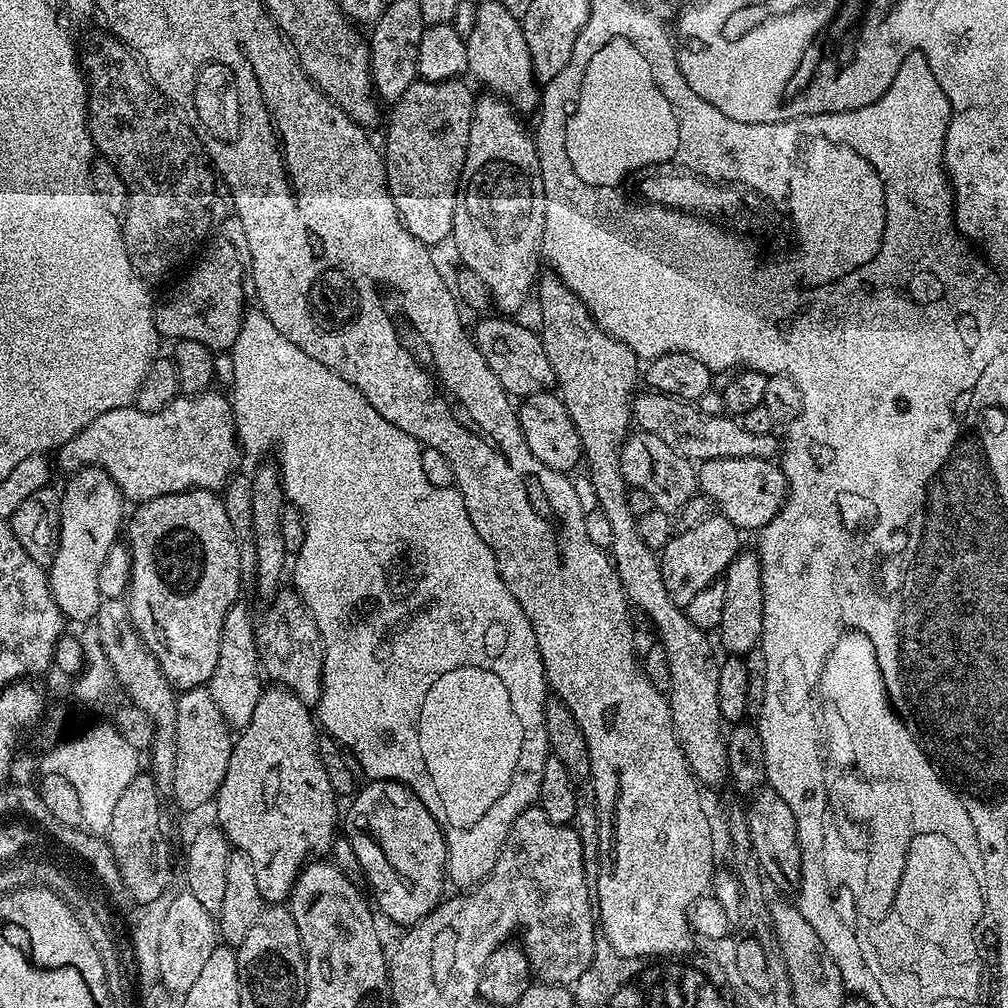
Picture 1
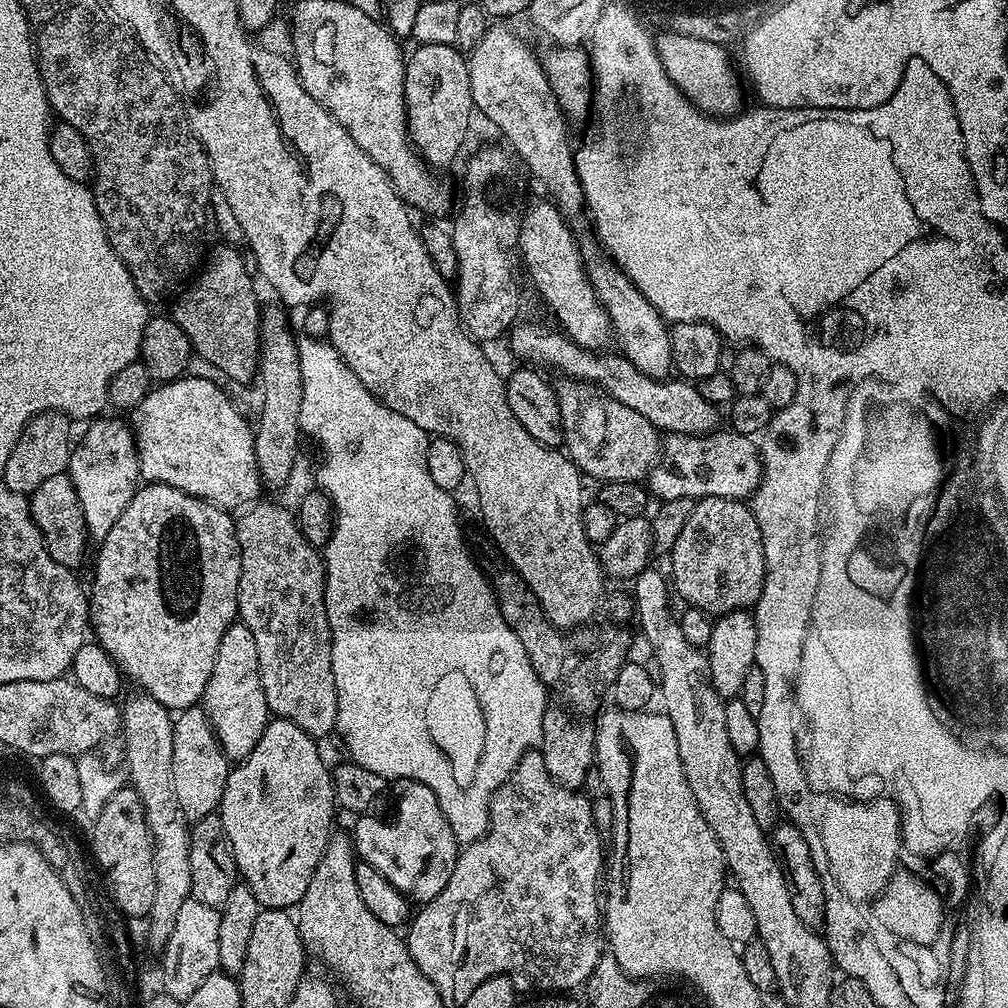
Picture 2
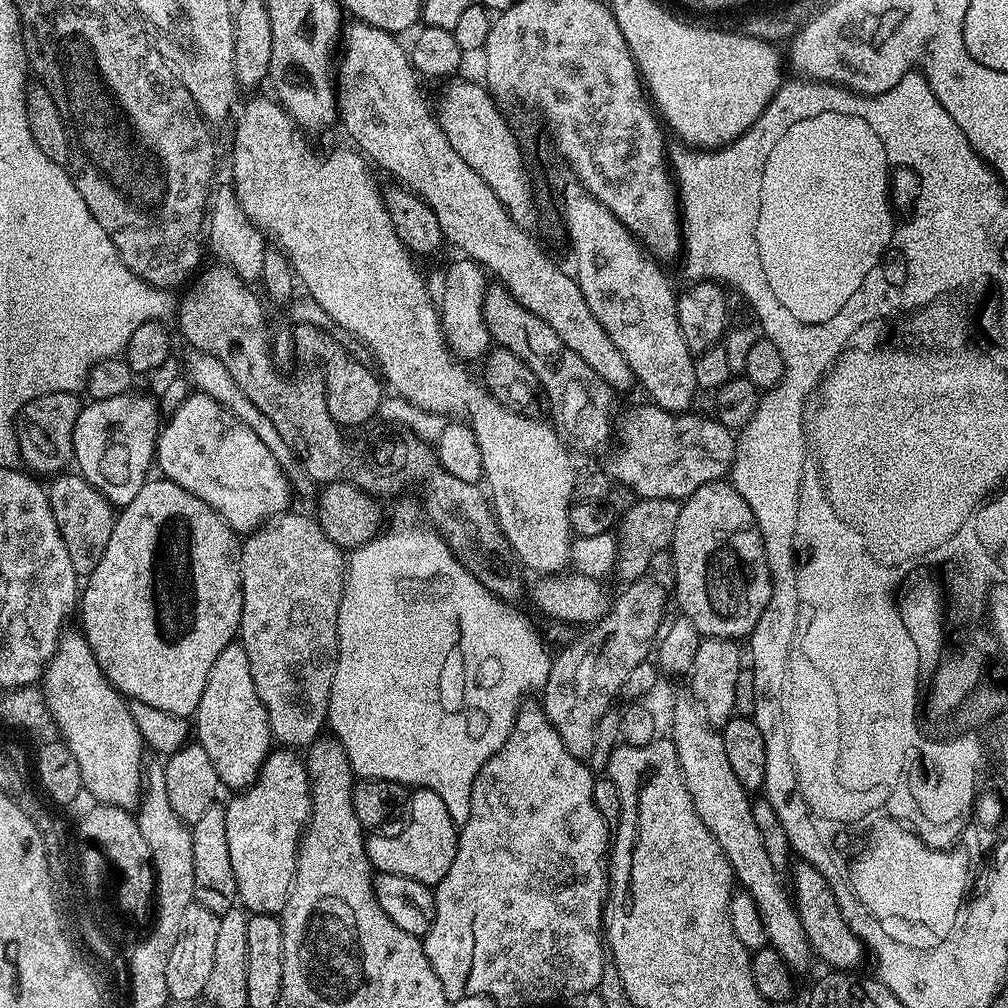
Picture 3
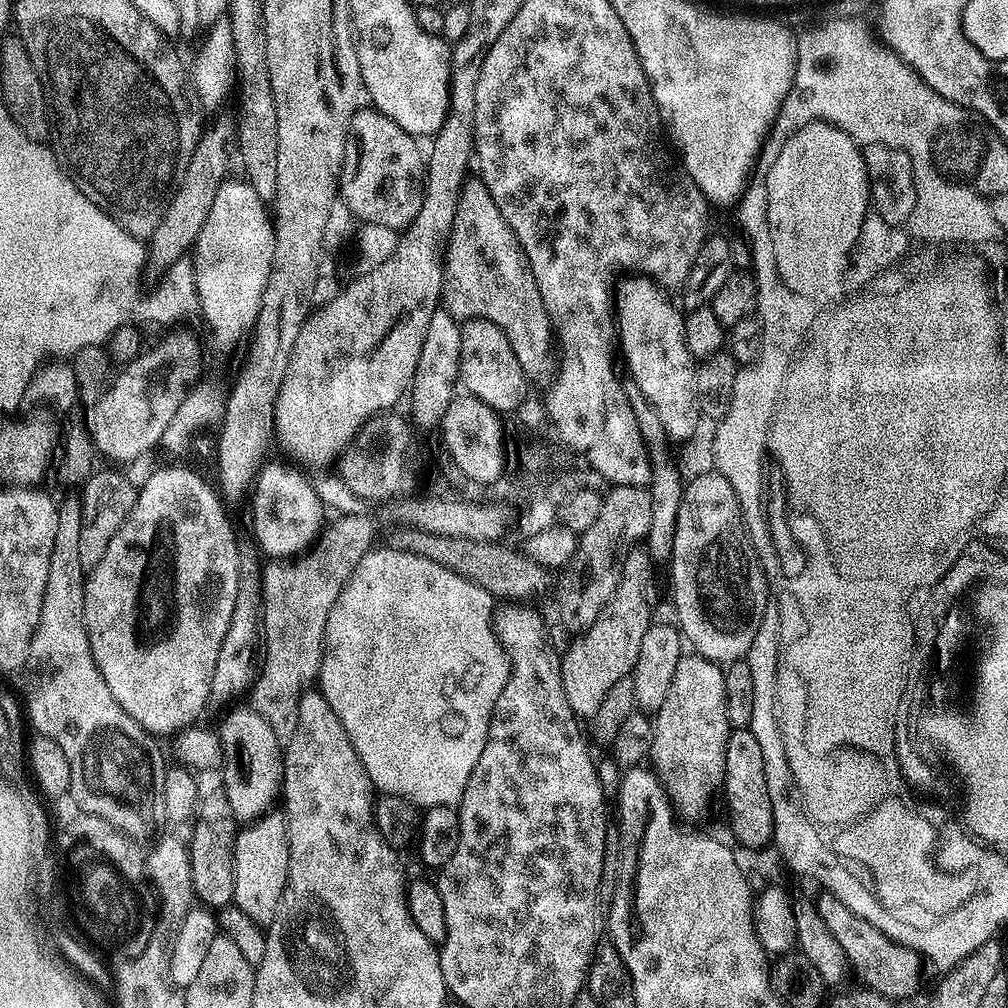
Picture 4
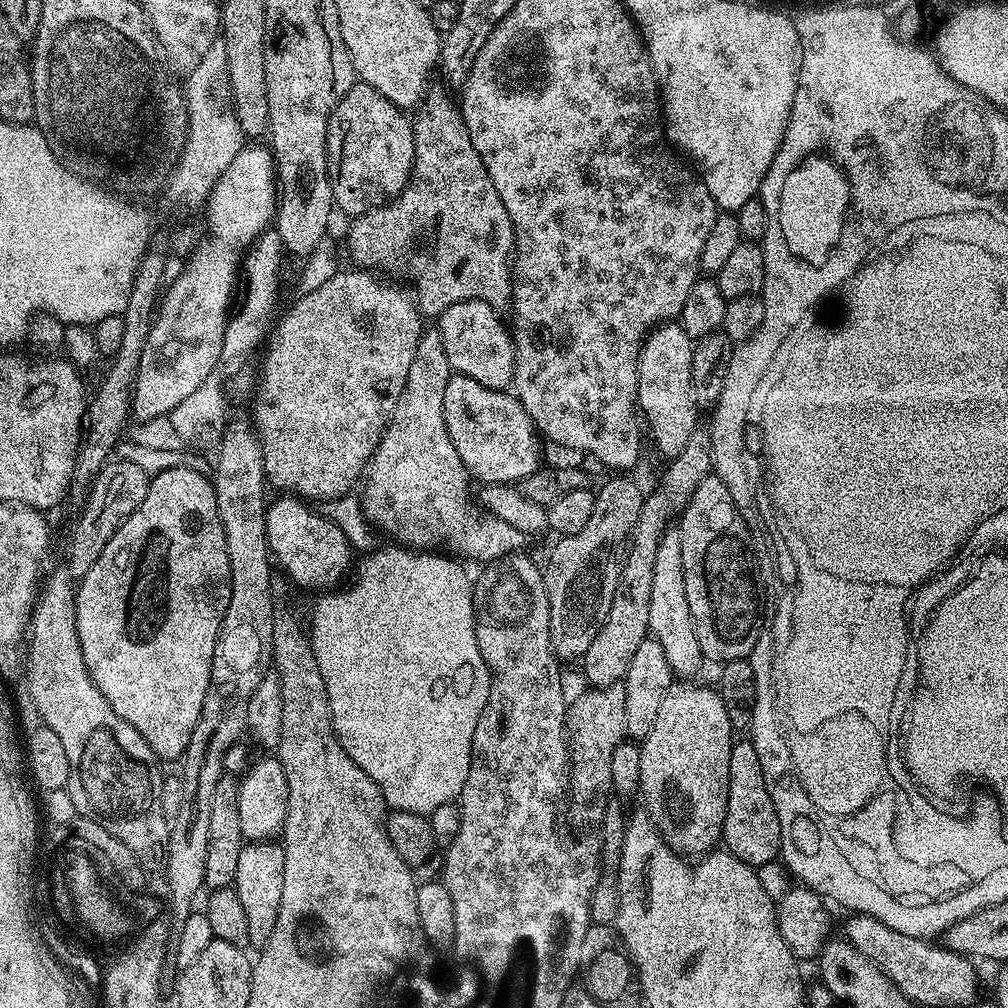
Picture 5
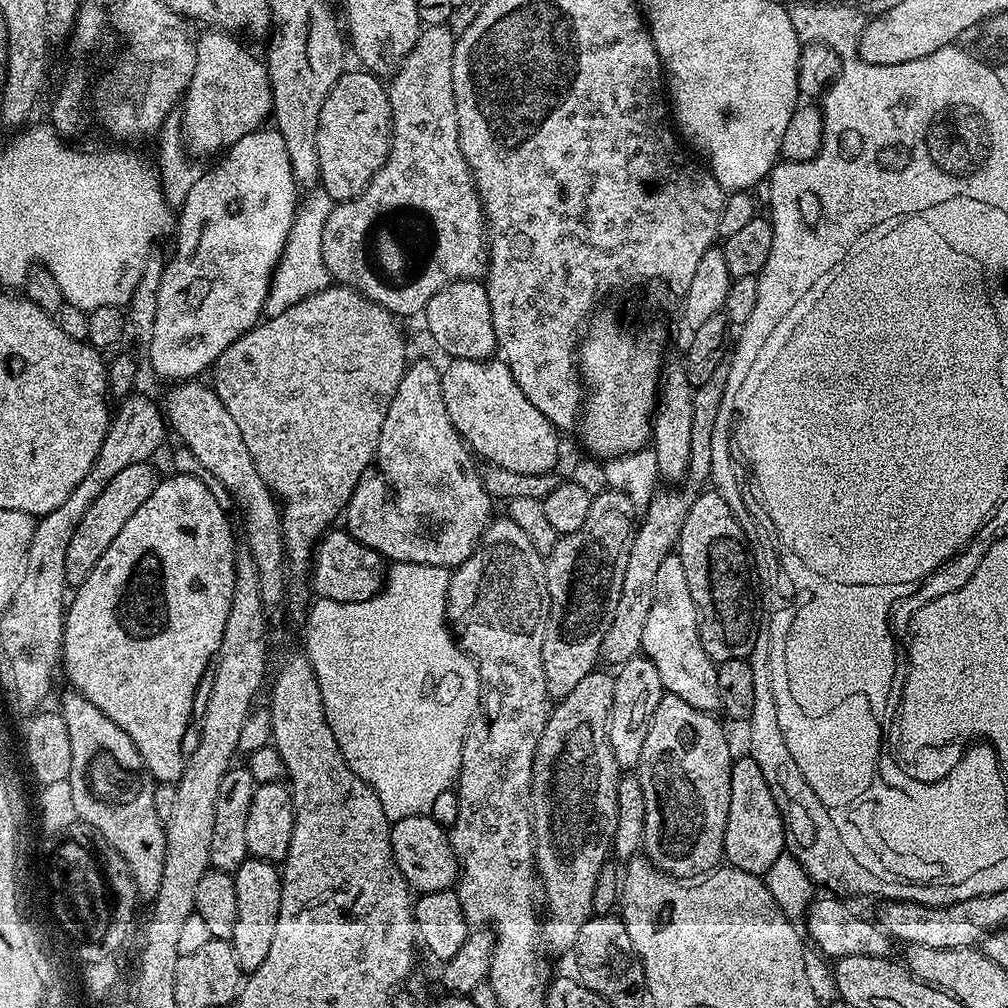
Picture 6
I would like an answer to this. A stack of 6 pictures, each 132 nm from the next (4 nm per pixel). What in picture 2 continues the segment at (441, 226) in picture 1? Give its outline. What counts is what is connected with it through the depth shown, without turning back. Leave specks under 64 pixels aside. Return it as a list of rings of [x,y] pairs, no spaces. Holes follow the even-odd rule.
[[[422,44],[413,49],[404,62],[408,139],[425,164],[441,170],[455,162],[468,136],[468,123],[474,117],[468,61],[465,53],[451,44]]]

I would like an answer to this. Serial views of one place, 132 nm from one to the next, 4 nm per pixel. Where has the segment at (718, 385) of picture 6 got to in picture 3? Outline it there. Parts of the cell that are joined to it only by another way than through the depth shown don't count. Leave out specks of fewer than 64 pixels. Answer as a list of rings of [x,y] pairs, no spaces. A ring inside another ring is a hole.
[[[641,578],[627,585],[623,589],[624,593],[611,601],[608,613],[592,624],[587,629],[588,633],[585,636],[577,635],[575,639],[557,651],[560,653],[555,653],[550,666],[550,674],[542,689],[542,695],[544,695],[542,707],[544,713],[548,715],[548,721],[552,723],[554,730],[558,730],[570,754],[581,758],[586,758],[591,754],[591,751],[594,750],[595,728],[598,726],[598,720],[602,718],[602,714],[606,714],[609,708],[613,707],[615,700],[612,699],[616,695],[618,697],[621,695],[626,678],[630,678],[634,666],[638,666],[638,662],[649,659],[657,643],[658,633],[662,628],[660,619],[664,616],[664,588],[648,579]]]

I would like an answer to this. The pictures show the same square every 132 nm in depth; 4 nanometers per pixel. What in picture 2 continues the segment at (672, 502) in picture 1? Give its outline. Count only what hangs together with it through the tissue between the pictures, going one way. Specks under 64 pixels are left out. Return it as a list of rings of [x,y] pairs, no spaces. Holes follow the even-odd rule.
[[[571,378],[561,379],[561,384],[555,385],[556,401],[562,410],[562,430],[564,431],[563,447],[566,449],[566,455],[585,477],[593,476],[596,482],[636,482],[643,481],[648,473],[652,470],[652,465],[656,463],[662,451],[662,436],[661,433],[650,422],[646,422],[646,418],[642,418],[642,414],[637,414],[636,411],[630,410],[630,406],[622,406],[622,402],[618,402],[610,394],[606,394],[596,385],[588,383],[587,380],[574,380]]]

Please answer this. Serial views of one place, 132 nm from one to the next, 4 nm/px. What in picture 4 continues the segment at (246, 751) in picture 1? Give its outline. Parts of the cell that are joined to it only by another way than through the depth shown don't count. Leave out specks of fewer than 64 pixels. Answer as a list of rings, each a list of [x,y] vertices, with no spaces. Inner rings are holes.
[[[269,810],[256,820],[245,823],[236,833],[236,845],[234,846],[234,904],[242,910],[242,914],[254,918],[261,926],[272,923],[278,914],[280,903],[284,897],[284,891],[288,885],[288,822],[284,818],[283,811]]]

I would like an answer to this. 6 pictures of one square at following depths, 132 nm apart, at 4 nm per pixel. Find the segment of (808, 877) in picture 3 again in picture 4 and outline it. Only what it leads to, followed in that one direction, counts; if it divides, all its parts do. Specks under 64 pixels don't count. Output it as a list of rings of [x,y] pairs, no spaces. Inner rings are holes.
[[[821,891],[819,895],[814,900],[818,914],[822,914],[822,922],[826,922],[838,946],[842,946],[842,954],[846,954],[849,969],[854,976],[856,972],[860,979],[857,981],[872,992],[897,1002],[903,1002],[907,996],[914,995],[920,988],[920,954],[891,940],[882,934],[882,930],[878,930],[878,926],[870,926],[866,918],[858,918],[858,914],[854,914],[854,910],[844,905],[833,892]]]

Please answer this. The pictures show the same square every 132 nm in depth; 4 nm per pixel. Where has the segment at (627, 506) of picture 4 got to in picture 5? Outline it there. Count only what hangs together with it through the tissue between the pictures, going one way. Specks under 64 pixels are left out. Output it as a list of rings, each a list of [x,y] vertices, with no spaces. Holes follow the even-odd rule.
[[[616,474],[613,480],[605,482],[596,492],[596,501],[594,502],[594,510],[590,513],[590,522],[586,522],[583,530],[578,530],[578,534],[570,534],[569,536],[559,537],[552,548],[552,553],[548,556],[548,565],[543,565],[544,585],[548,591],[548,601],[550,602],[550,642],[552,649],[556,651],[556,659],[561,662],[567,660],[579,661],[586,654],[586,650],[590,650],[590,642],[594,642],[594,638],[598,634],[598,630],[602,626],[602,622],[606,622],[606,614],[610,614],[610,602],[614,602],[614,590],[618,586],[618,574],[622,574],[622,566],[624,565],[624,557],[626,555],[626,545],[629,543],[632,527],[638,522],[638,514],[642,514],[642,506],[646,495],[645,489],[640,489],[632,480],[627,480],[627,475]]]

